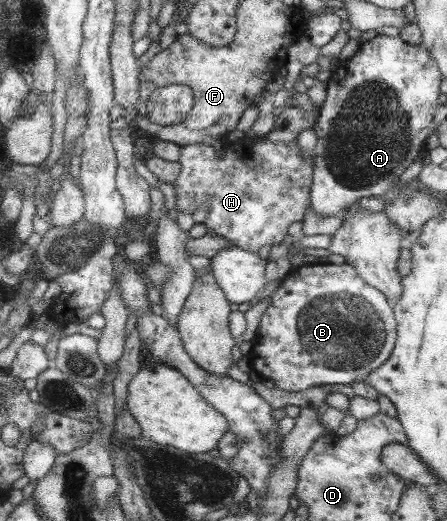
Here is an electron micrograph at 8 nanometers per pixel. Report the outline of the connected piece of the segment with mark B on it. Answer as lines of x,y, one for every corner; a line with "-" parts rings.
318,263
313,265
302,265
298,268
293,267
289,269
286,275
281,279
273,296
270,297
268,301
268,306
259,318
256,333
252,341
253,345
251,345
246,357
247,362
249,362
248,369
255,371
260,378
273,381
275,388
286,392
300,392
317,385
351,385
353,382
363,381
365,376
373,372
374,369
381,367
381,365
389,359
390,353
394,349
394,341
395,321
393,321
391,307
389,307
387,301
385,301
385,294
383,294
381,290
375,289
374,286
363,281
362,277
353,266
346,264
332,265
328,263

